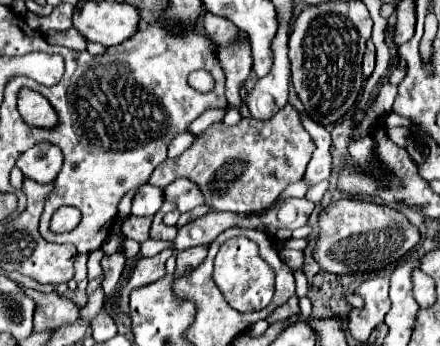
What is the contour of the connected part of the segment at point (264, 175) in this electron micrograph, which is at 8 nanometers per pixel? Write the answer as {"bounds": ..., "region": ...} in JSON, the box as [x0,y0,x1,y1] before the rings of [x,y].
{"bounds":[149,104,315,214],"region":[[[287,104],[267,122],[261,122],[255,118],[243,118],[235,126],[225,126],[223,122],[211,124],[203,134],[199,134],[195,138],[195,142],[181,156],[173,158],[173,160],[169,158],[161,166],[157,166],[149,178],[149,184],[165,188],[167,184],[171,184],[177,178],[193,178],[193,182],[197,182],[201,186],[201,190],[205,194],[205,204],[209,208],[227,210],[227,212],[235,212],[235,214],[249,214],[249,212],[267,208],[273,200],[277,200],[277,196],[289,184],[299,182],[305,174],[305,168],[311,160],[313,150],[315,150],[315,144],[313,144],[311,136],[305,132],[297,110],[291,104]]]}

